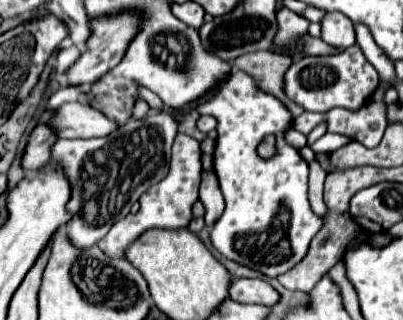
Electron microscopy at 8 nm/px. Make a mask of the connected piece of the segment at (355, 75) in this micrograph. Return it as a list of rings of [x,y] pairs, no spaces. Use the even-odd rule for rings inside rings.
[[[353,45],[339,55],[301,57],[291,63],[291,67],[283,77],[285,95],[297,105],[301,105],[305,111],[327,111],[333,107],[359,111],[365,105],[365,101],[371,99],[377,85],[379,85],[377,69],[363,57],[359,45]]]

